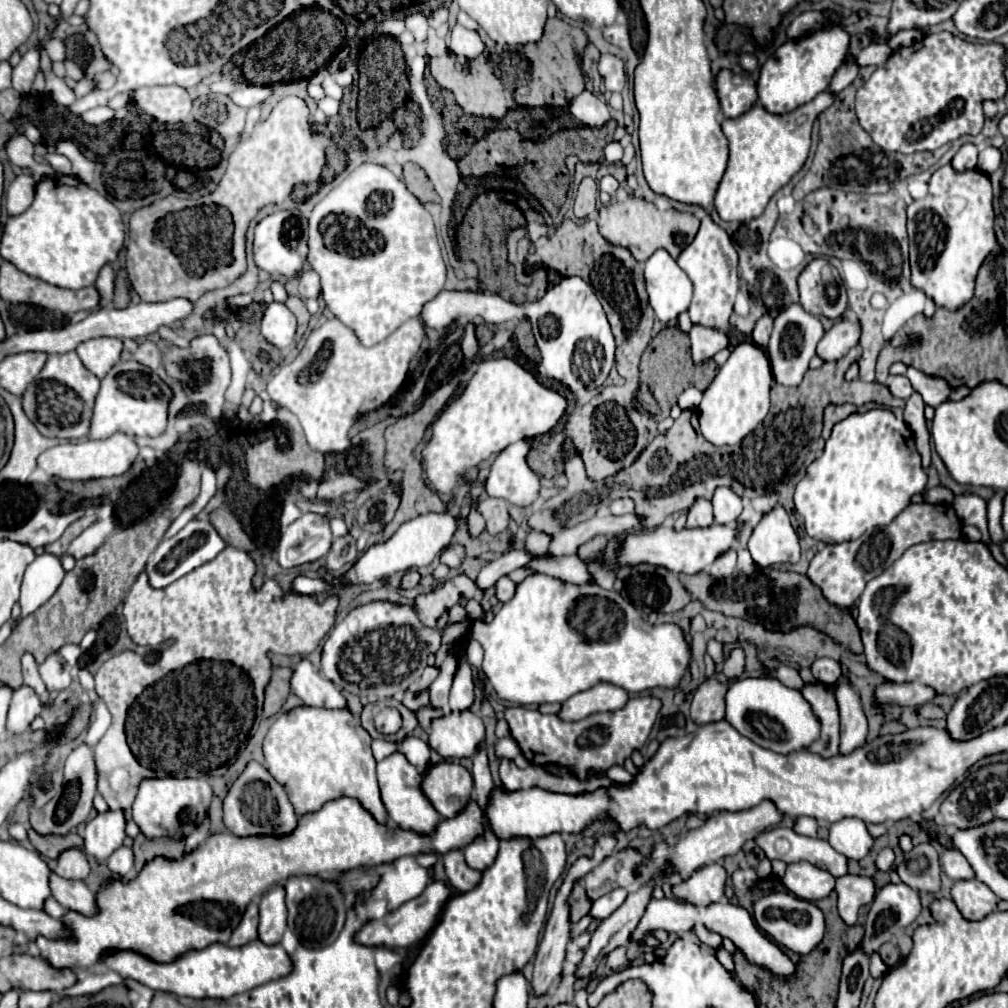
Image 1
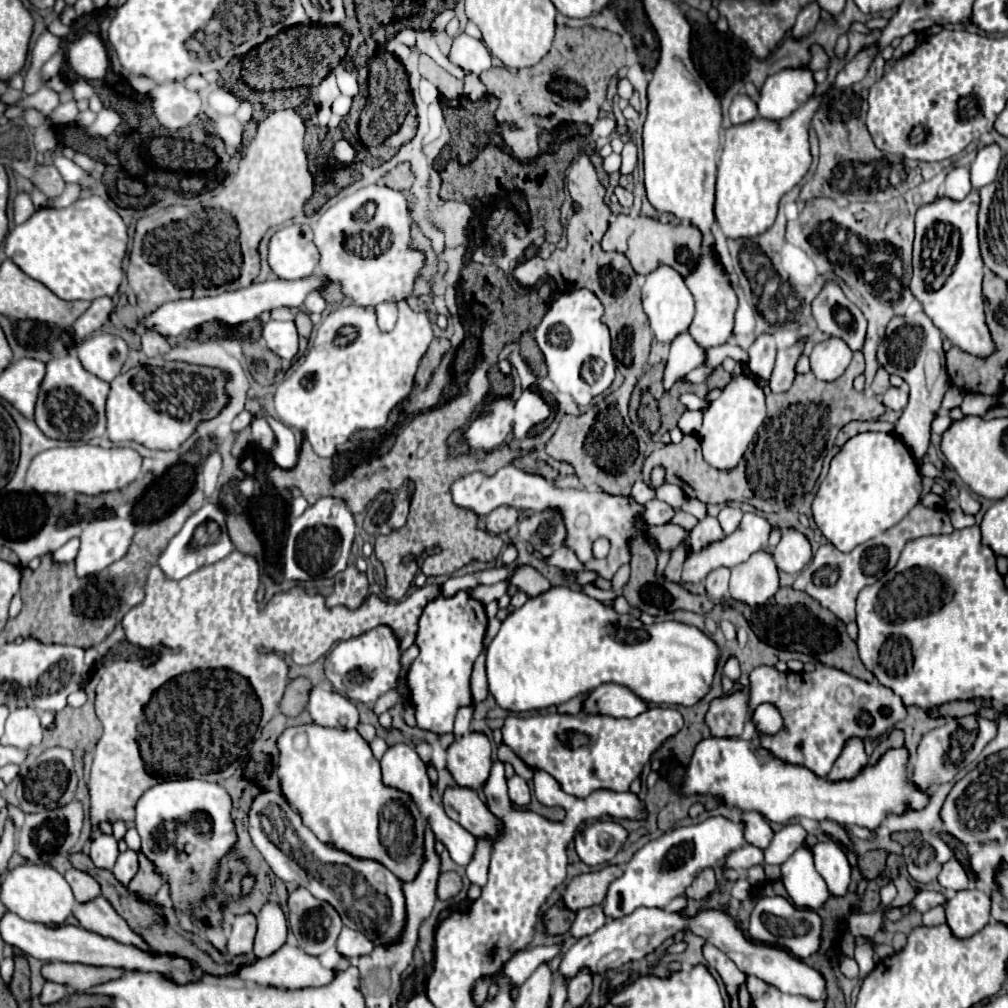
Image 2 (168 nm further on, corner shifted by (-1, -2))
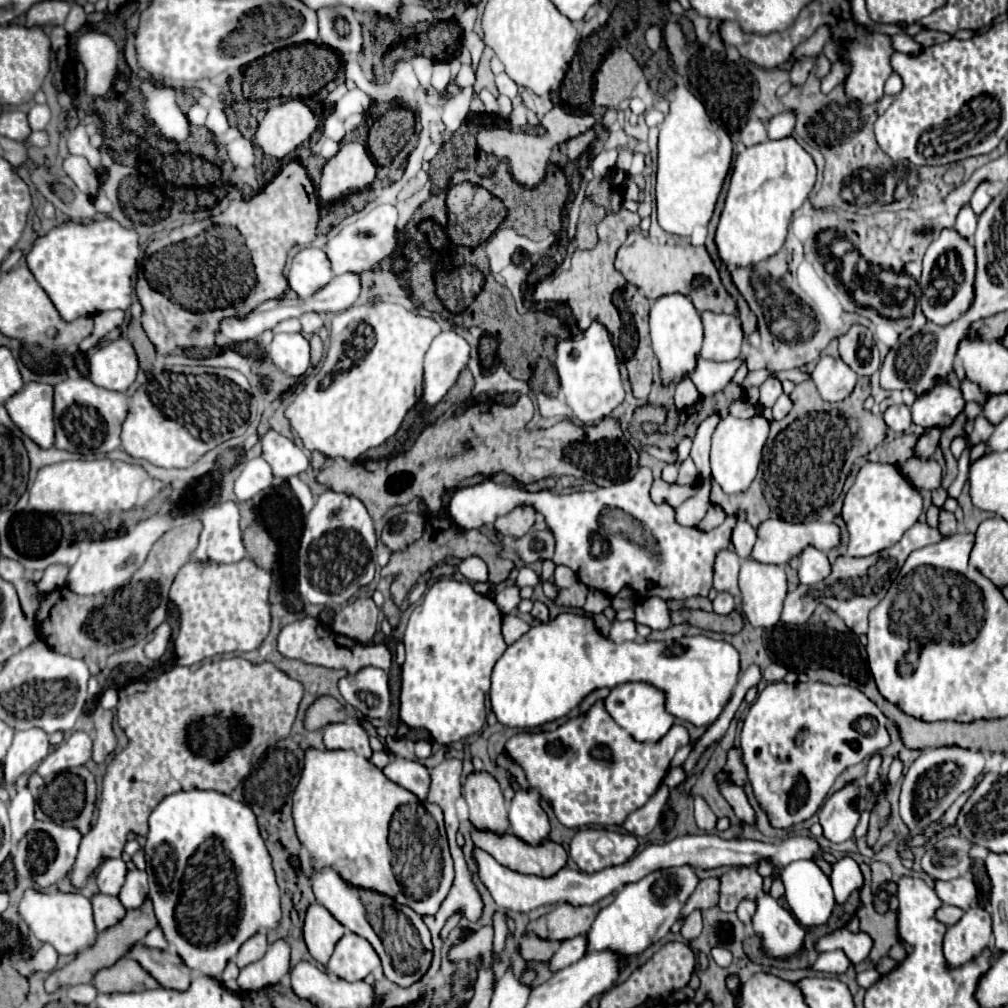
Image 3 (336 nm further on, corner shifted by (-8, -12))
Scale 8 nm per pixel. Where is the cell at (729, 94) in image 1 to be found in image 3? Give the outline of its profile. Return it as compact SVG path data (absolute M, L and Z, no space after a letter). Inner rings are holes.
M749 118L749 122L745 124L745 128L741 130L741 140L745 146L753 146L759 142L767 140L767 130L765 124L759 118Z

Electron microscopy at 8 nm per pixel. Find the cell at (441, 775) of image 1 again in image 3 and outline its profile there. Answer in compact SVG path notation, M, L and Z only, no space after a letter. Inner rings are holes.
M473 828L473 832L471 832L471 840L477 848L489 852L497 862L505 864L507 868L513 868L515 872L537 874L537 876L553 876L553 872L563 868L565 862L567 862L567 852L563 850L563 846L557 844L557 842L551 842L551 840L545 840L541 844L527 844L511 832L495 834L491 830L477 830L477 828Z

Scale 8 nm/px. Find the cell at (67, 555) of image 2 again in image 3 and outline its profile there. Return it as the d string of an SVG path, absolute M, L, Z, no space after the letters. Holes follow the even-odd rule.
M53 564L53 566L49 566L45 570L45 574L39 580L37 588L41 592L51 592L55 588L61 588L65 584L65 580L67 580L67 574L69 574L69 566L65 566L65 564Z

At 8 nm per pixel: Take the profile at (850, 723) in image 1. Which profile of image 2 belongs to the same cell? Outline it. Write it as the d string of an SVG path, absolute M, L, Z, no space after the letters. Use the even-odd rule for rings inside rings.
M852 738L844 752L840 754L840 758L834 762L828 778L830 782L840 782L846 778L854 778L854 774L858 774L858 770L862 770L862 766L868 764L866 752L864 752L864 744L858 738Z

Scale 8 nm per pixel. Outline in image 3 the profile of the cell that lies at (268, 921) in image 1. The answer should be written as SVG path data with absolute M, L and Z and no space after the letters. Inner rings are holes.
M279 938L273 944L269 944L265 956L249 966L245 966L237 978L237 984L241 990L261 990L265 986L277 984L285 974L289 974L291 948L287 940Z

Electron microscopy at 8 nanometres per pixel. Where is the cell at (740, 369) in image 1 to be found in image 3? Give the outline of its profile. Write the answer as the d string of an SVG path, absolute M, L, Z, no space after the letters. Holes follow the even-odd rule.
M735 416L721 418L711 442L711 474L715 482L723 488L723 492L733 494L749 488L749 484L757 474L767 436L769 436L769 420L763 416L753 416L747 420Z

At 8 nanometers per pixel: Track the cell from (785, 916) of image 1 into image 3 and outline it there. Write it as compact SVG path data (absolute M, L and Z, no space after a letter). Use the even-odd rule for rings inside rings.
M769 894L757 896L757 912L751 920L761 940L761 950L769 958L787 960L803 952L805 928Z

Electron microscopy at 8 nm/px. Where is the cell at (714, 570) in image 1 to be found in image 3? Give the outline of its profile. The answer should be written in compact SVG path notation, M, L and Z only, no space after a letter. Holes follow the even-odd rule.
M719 592L713 600L713 610L717 614L729 614L735 610L735 598L729 592Z

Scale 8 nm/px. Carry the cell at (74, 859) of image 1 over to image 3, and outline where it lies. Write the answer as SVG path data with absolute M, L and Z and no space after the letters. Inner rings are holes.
M97 892L97 894L91 896L91 906L93 906L95 928L99 932L113 926L117 920L121 920L121 916L125 916L125 908L123 908L123 904L119 902L117 896Z

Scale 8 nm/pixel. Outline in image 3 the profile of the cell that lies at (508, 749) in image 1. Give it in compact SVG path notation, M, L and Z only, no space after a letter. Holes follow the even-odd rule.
M657 792L649 798L649 802L645 806L631 812L623 822L623 830L633 836L649 836L661 820L661 810L665 806L663 796L665 796L663 792Z

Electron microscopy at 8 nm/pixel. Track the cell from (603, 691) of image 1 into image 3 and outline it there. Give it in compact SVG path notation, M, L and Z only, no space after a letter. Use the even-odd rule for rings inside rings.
M621 684L613 688L605 698L605 710L623 730L641 742L659 740L673 724L673 716L665 712L665 696L657 688L649 688L649 684Z

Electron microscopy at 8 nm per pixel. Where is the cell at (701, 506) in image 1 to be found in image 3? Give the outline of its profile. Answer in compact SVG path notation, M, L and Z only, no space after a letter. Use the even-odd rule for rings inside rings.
M725 548L717 552L713 564L713 588L717 592L731 592L737 598L737 574L741 560L733 552L733 548Z

